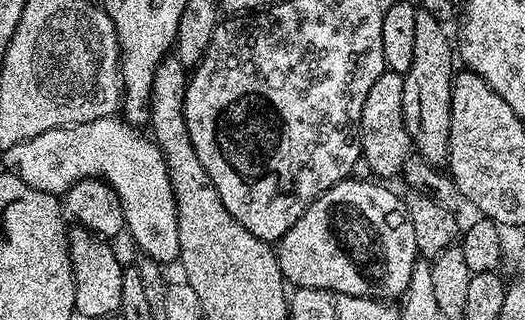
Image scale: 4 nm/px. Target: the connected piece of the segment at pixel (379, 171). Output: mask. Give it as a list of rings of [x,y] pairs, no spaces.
[[[385,71],[381,75],[381,79],[377,79],[377,83],[373,83],[373,87],[369,90],[369,95],[365,95],[365,107],[361,107],[361,119],[359,120],[359,147],[361,150],[362,160],[367,161],[367,165],[372,169],[374,176],[379,179],[387,179],[383,177],[395,177],[398,178],[403,171],[403,164],[405,163],[405,159],[411,156],[413,152],[413,146],[411,143],[411,136],[409,135],[409,131],[405,127],[405,115],[403,114],[403,100],[405,99],[405,83],[403,82],[404,74],[402,73],[392,73],[390,71]]]

